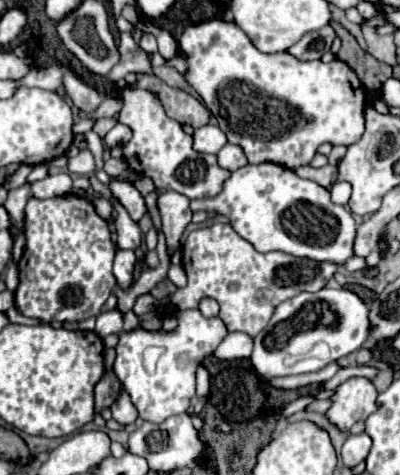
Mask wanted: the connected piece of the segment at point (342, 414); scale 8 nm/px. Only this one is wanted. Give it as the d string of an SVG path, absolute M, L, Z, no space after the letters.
M351 378L351 380L347 380L345 384L341 384L335 390L331 400L333 400L333 406L327 410L327 416L341 430L349 430L355 422L365 420L369 414L373 414L377 410L377 390L371 384L371 380L367 380L367 378Z

